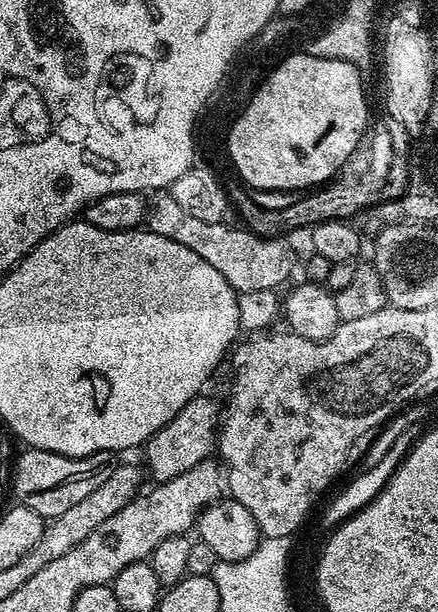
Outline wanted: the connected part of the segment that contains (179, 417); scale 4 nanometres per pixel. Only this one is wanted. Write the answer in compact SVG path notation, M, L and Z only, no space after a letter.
M199 395L195 397L193 401L189 401L189 403L186 404L186 406L183 407L183 409L181 409L180 412L178 412L177 415L168 422L168 424L166 424L164 427L160 427L160 431L156 431L156 435L152 435L146 440L146 444L144 446L144 452L146 452L146 465L147 466L145 465L145 468L148 470L148 473L149 473L148 468L150 468L150 473L152 476L154 476L153 480L155 482L167 481L168 479L172 479L176 475L180 475L184 471L188 471L189 469L194 467L196 463L200 463L201 461L207 460L207 458L209 458L211 454L215 452L216 430L220 424L220 405L217 405L217 403L214 402L212 398L206 397L206 396L207 395Z

